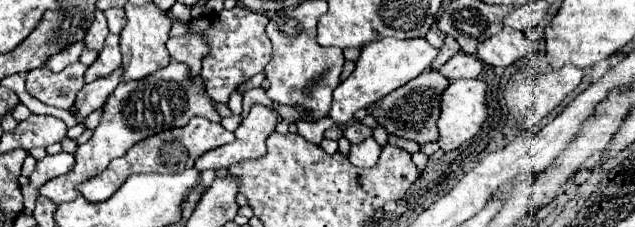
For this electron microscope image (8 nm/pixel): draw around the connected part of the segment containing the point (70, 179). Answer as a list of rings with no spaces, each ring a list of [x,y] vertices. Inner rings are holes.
[[[171,60],[167,68],[157,72],[157,76],[149,76],[149,80],[139,80],[137,84],[119,84],[119,88],[105,102],[101,122],[95,128],[91,140],[77,148],[75,168],[63,176],[49,180],[41,188],[41,194],[51,198],[55,204],[61,204],[65,200],[75,200],[75,196],[79,194],[75,186],[87,182],[91,176],[101,174],[113,158],[123,156],[133,144],[153,134],[159,134],[169,128],[185,126],[191,116],[203,116],[213,122],[221,120],[221,116],[211,106],[205,88],[187,82],[187,66],[181,62]]]

